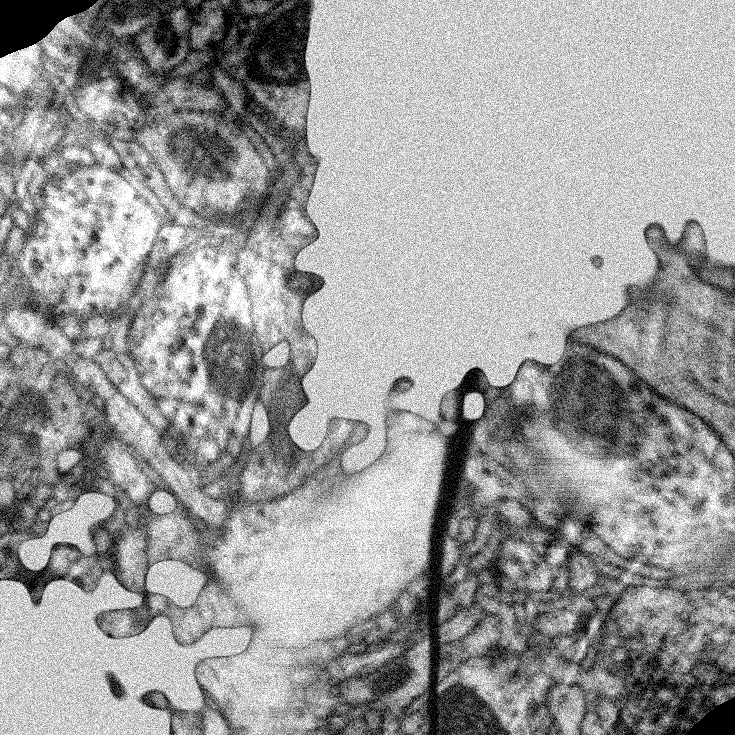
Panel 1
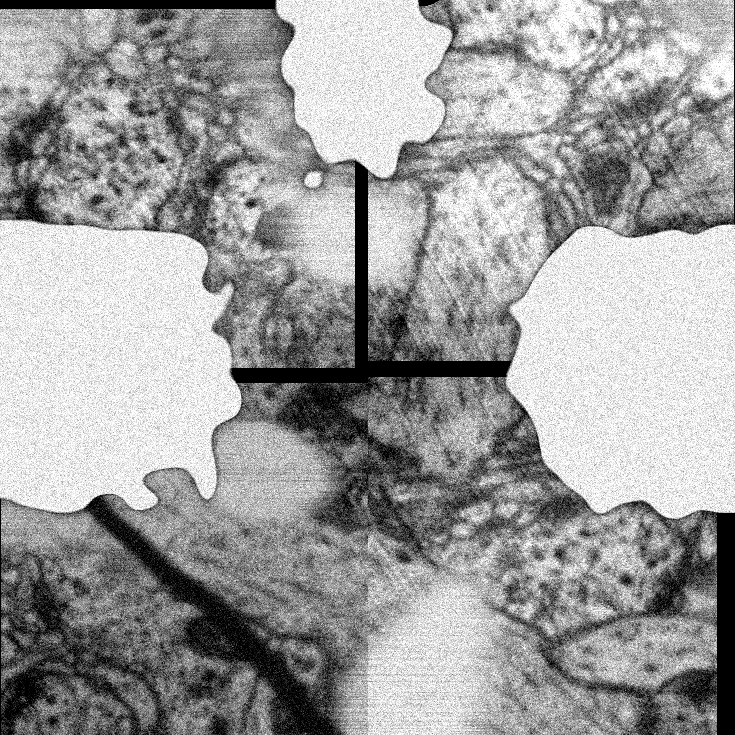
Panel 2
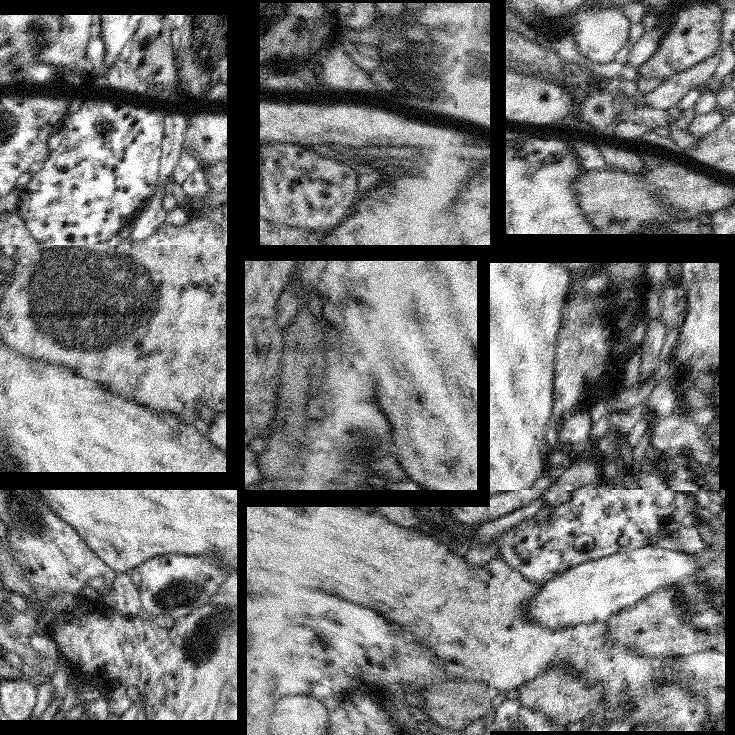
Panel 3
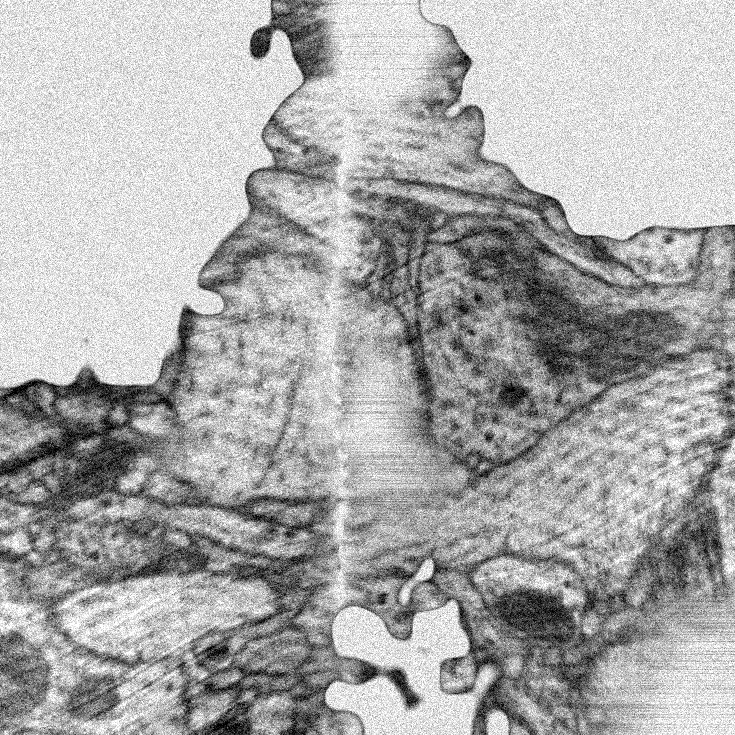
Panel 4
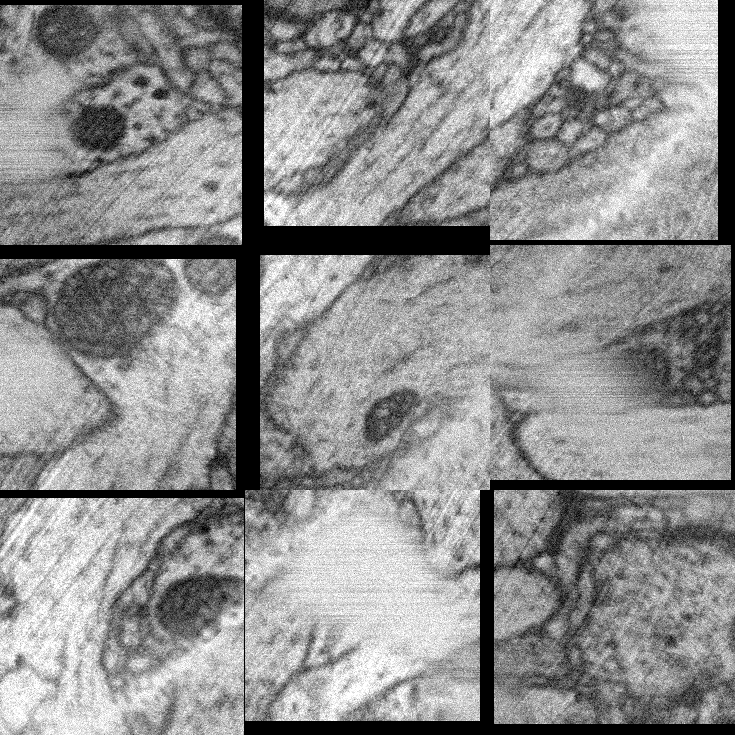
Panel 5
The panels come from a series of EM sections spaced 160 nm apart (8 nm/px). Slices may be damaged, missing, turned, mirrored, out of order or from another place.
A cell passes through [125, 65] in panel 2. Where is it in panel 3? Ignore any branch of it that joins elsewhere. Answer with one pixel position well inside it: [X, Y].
[123, 80]

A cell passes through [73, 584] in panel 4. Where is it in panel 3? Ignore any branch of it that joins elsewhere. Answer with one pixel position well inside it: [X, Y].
[686, 540]

